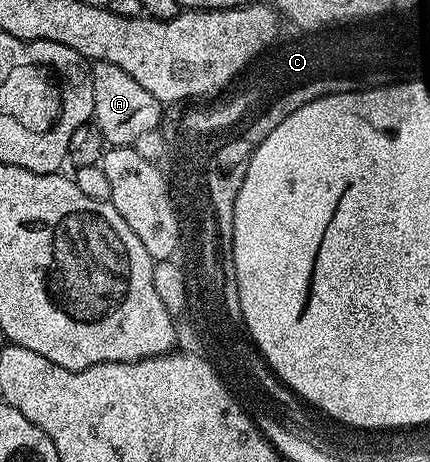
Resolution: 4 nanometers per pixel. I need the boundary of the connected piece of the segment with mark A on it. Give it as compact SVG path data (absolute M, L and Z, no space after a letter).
M106 60L96 61L91 68L93 74L93 120L99 126L106 145L132 146L139 134L158 127L163 115L163 105L143 90L131 74L119 70L119 66L111 66Z

